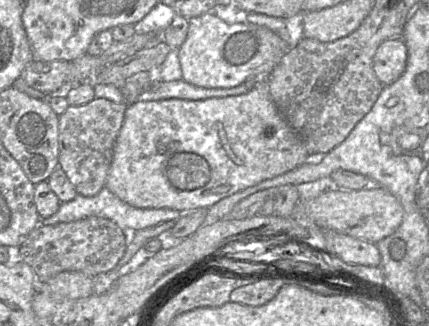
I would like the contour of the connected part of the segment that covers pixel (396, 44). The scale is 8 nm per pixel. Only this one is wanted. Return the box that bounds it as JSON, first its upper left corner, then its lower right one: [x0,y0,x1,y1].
[373,39,407,85]

